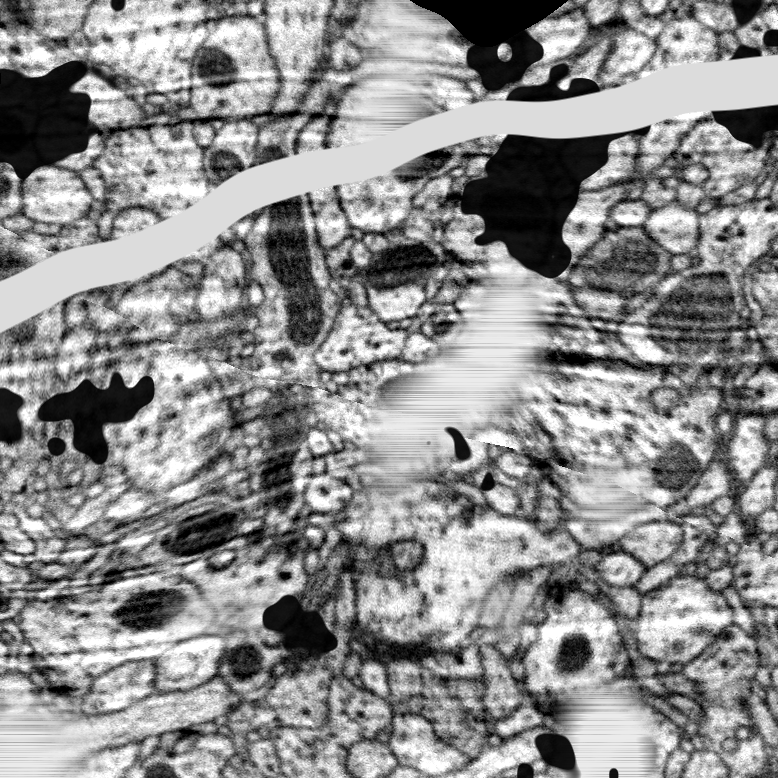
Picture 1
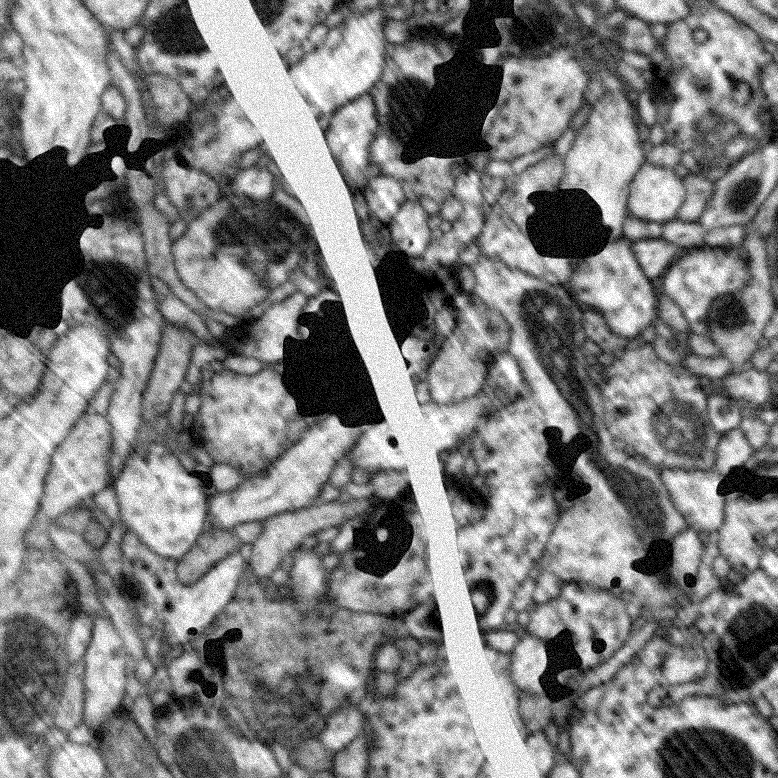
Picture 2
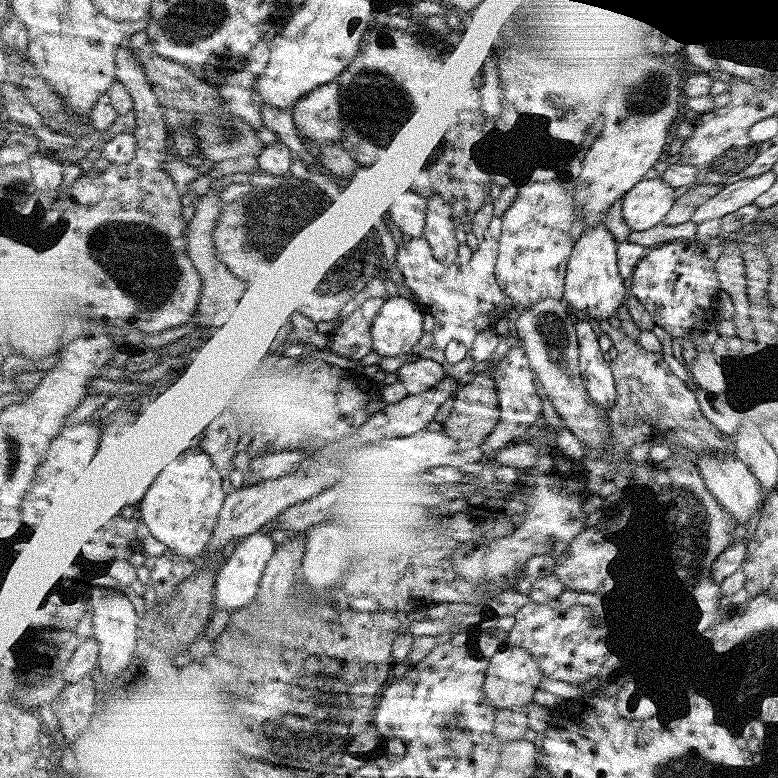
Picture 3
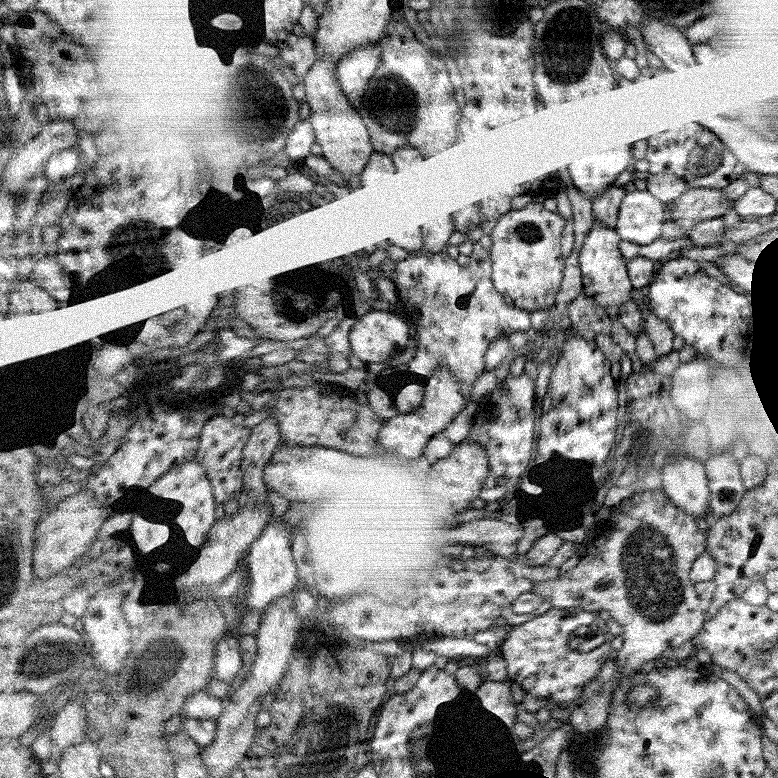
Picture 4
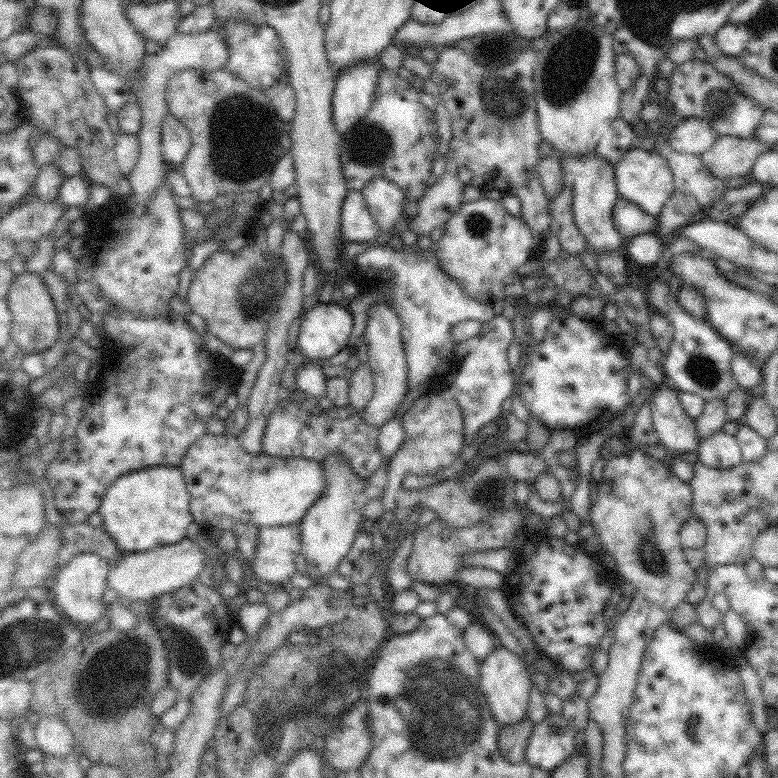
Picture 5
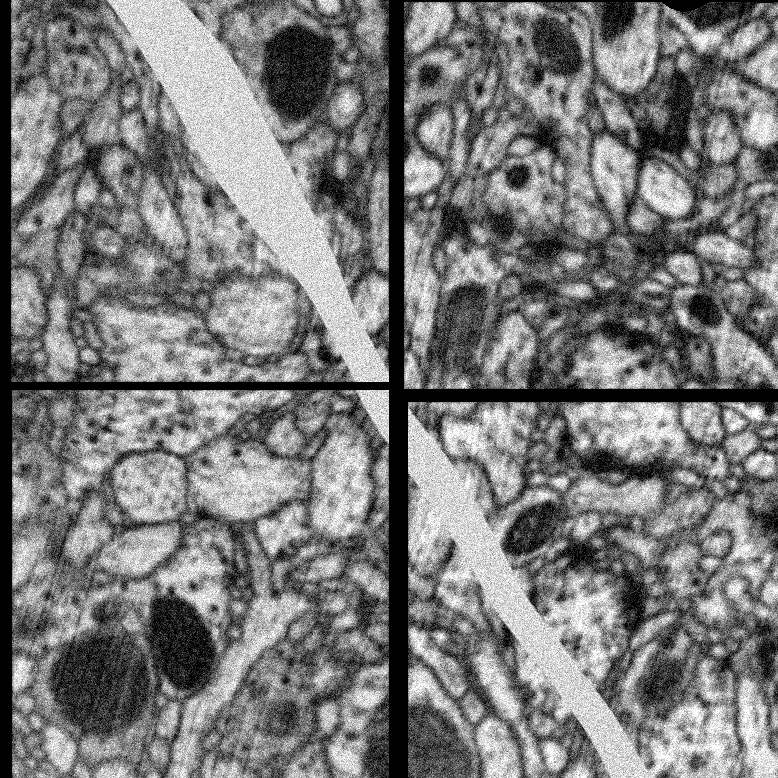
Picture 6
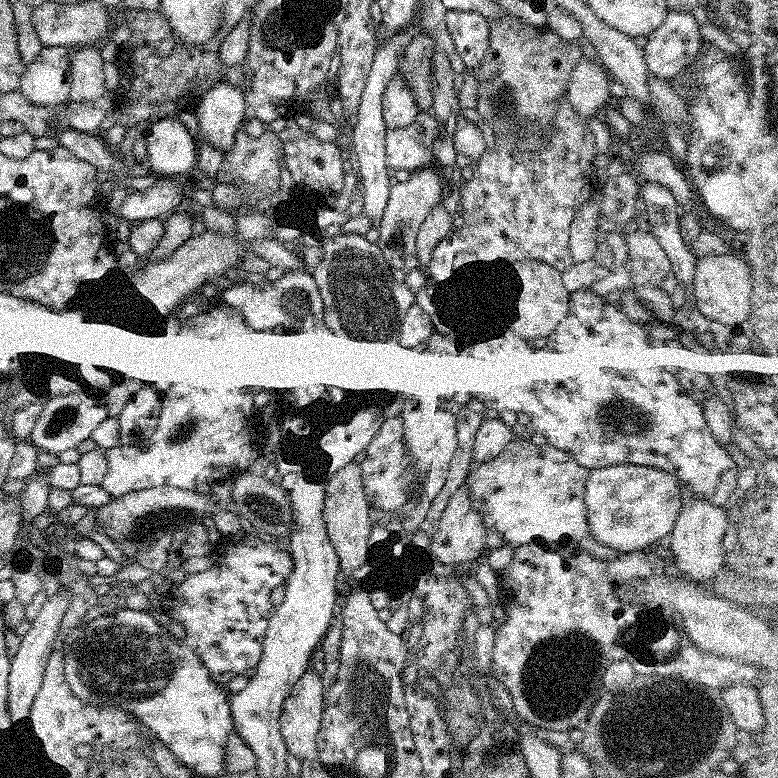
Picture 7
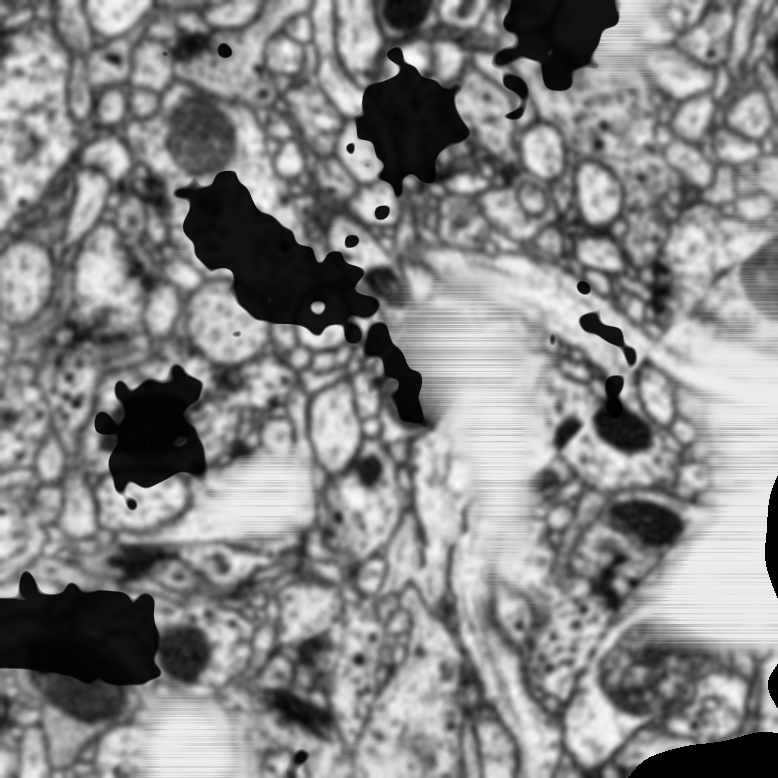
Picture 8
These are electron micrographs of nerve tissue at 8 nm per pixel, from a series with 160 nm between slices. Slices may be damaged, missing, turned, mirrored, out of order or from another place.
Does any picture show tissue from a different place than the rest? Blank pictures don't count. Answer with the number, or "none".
1

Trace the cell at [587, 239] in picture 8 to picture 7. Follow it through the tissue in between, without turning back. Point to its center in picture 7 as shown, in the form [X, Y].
[166, 195]

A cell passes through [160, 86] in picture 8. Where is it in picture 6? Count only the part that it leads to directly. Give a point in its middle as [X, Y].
[170, 113]

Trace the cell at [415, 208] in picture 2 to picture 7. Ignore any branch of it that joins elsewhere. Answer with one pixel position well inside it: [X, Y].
[397, 107]

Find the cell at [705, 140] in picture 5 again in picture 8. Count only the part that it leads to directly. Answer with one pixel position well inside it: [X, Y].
[694, 118]

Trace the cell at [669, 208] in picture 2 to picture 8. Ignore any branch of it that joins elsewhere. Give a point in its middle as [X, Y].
[600, 194]

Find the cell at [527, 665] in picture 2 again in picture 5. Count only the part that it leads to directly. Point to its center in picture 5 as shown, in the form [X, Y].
[504, 677]

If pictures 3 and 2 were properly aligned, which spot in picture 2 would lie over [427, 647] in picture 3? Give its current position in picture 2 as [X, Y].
[408, 652]

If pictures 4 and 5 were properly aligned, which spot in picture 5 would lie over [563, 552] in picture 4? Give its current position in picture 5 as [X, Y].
[558, 491]

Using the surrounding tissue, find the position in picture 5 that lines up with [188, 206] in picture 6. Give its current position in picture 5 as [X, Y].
[182, 201]

